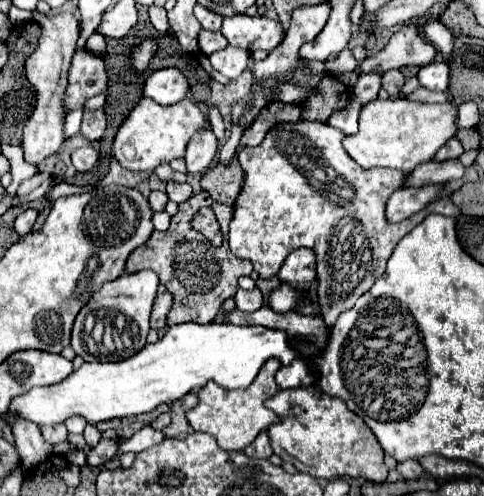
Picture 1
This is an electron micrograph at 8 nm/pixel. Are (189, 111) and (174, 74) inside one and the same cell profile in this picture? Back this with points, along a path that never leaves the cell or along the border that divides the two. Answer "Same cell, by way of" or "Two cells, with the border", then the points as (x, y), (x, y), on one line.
Two cells, with the border (143, 96), (149, 97), (156, 103), (165, 106), (179, 103), (182, 99), (187, 98)

